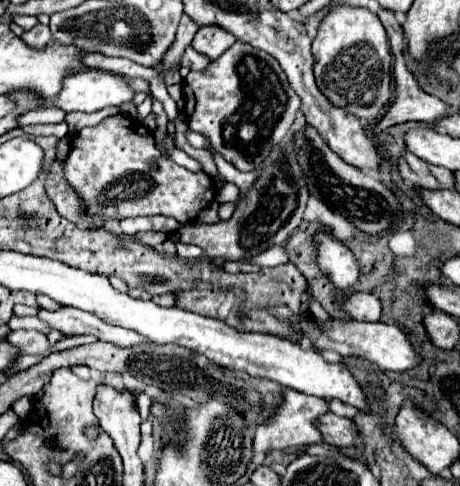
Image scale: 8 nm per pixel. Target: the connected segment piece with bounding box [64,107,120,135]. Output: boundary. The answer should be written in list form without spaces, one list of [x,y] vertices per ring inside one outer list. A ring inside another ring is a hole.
[[[106,107],[106,109],[96,111],[96,113],[70,111],[70,113],[66,113],[64,121],[68,123],[70,133],[74,135],[74,133],[78,133],[82,127],[88,127],[88,125],[98,125],[102,119],[106,119],[106,117],[110,117],[110,115],[116,115],[116,113],[120,113],[120,111],[118,111],[118,107]]]

